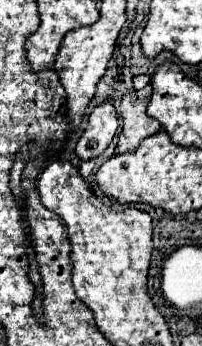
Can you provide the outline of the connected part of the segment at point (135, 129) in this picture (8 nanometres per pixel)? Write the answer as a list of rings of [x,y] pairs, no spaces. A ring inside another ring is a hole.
[[[146,85],[140,91],[128,91],[120,101],[120,115],[122,115],[122,133],[118,137],[116,153],[134,151],[138,143],[154,133],[160,131],[160,123],[148,117],[146,105],[150,101],[152,87]]]

